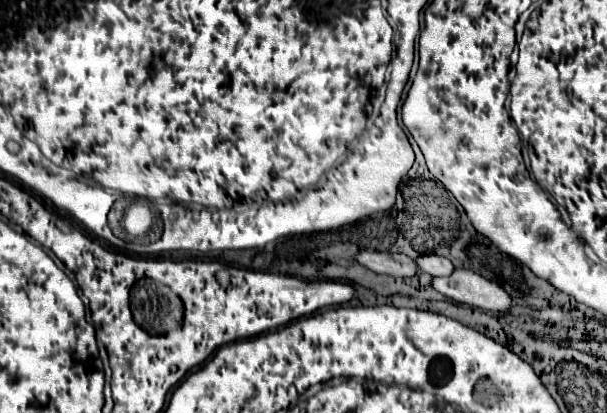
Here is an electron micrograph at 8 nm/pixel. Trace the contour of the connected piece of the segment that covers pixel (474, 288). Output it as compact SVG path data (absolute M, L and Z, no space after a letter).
M455 269L449 277L433 277L431 287L445 297L487 311L507 311L511 307L509 295L493 281L483 279L475 271Z

